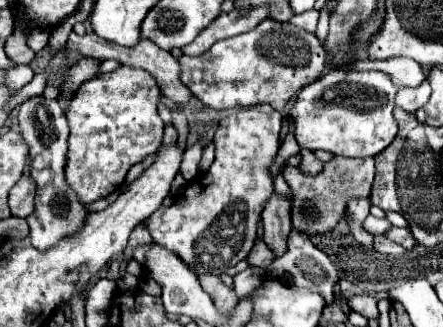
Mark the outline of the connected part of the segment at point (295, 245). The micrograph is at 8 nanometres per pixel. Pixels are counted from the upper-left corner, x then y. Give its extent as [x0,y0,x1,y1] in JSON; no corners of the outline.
[268,228,338,304]

